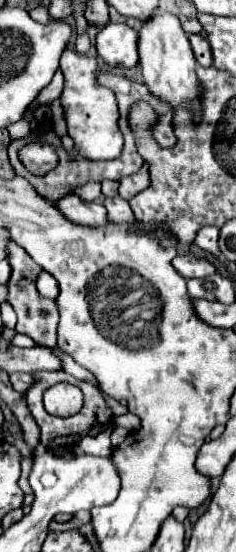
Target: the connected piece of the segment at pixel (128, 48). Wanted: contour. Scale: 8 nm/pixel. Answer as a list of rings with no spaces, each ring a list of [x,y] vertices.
[[[109,22],[95,38],[97,56],[109,66],[133,68],[139,62],[137,30],[127,24]]]

